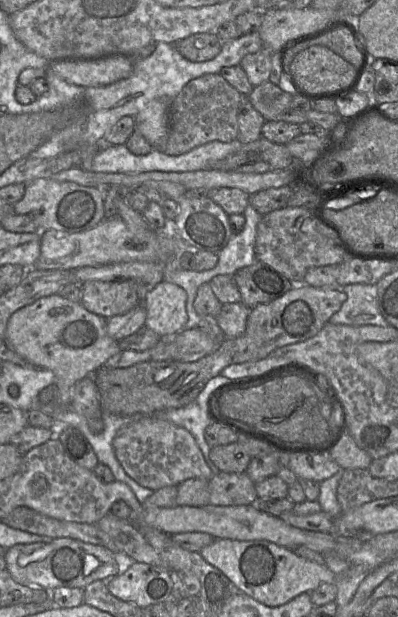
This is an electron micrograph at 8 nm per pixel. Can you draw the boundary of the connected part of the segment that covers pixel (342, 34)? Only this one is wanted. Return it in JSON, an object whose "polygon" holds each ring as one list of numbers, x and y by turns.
{"polygon":[[344,26,336,27,323,36,310,39,295,48,289,50,283,57,283,68,285,72,291,74,290,64,294,57,310,46,321,45,329,48,334,53,344,58,354,67,363,67,365,54,360,47,353,31]]}

